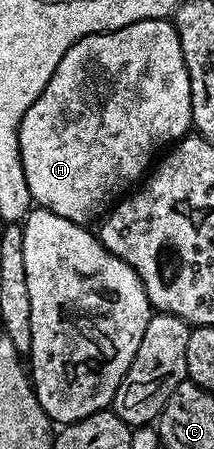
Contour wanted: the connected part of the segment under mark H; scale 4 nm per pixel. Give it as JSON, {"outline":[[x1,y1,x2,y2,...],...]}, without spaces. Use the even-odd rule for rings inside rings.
{"outline":[[144,19,135,21,123,29,88,35,75,41,75,45,71,45,71,49,63,53,63,61,59,61,51,81,47,81,43,93,39,93,39,97,33,102,31,109,27,109,23,121,17,127,23,173,27,177,27,189,31,189,31,197,38,208,55,213,59,217,67,217,67,221,72,223,92,224,92,219,100,220,126,192,136,188,154,166,159,153,190,134,192,125,191,81,187,77,187,65,183,61,183,49,179,45,177,31,169,19]]}

